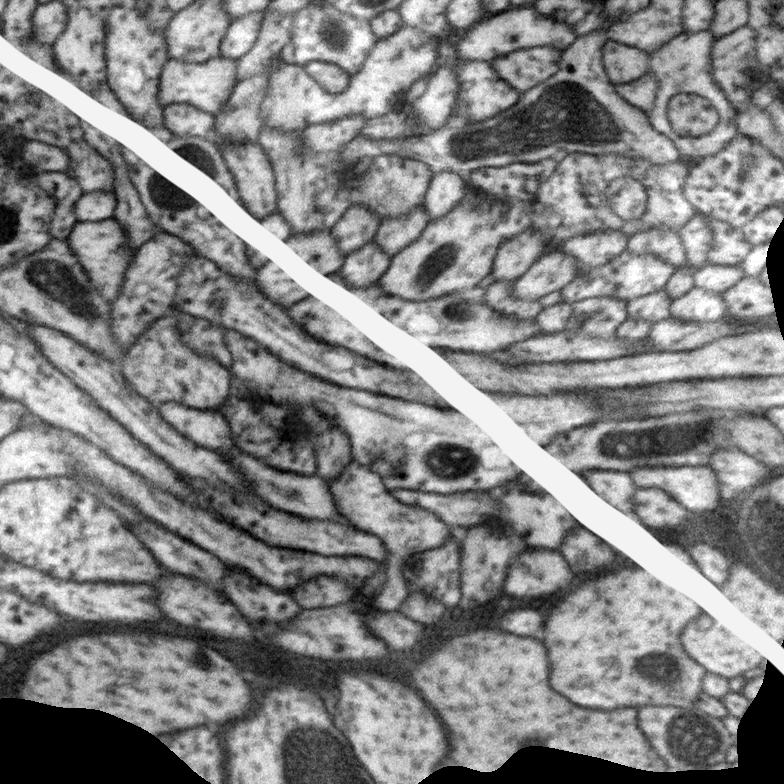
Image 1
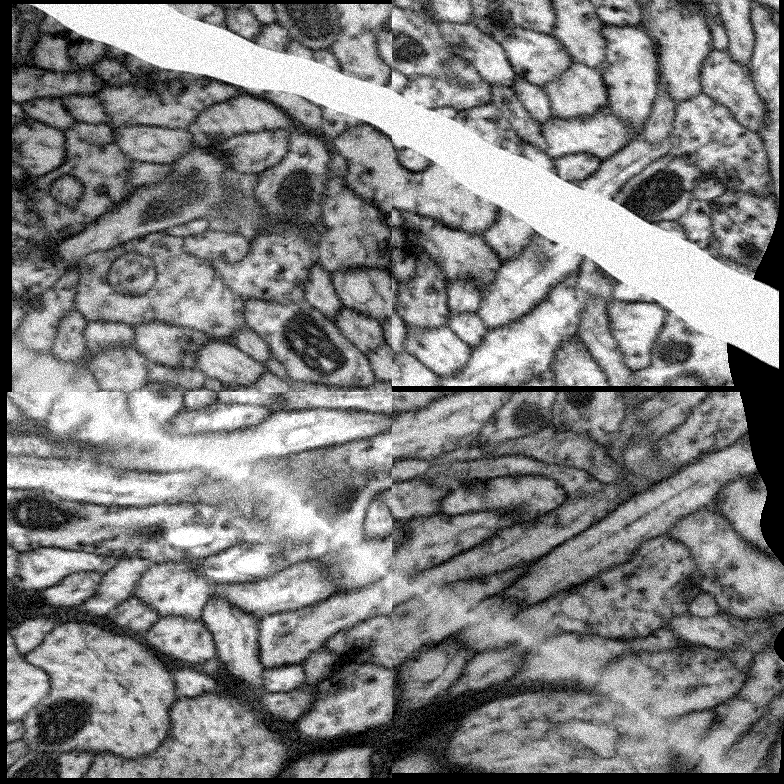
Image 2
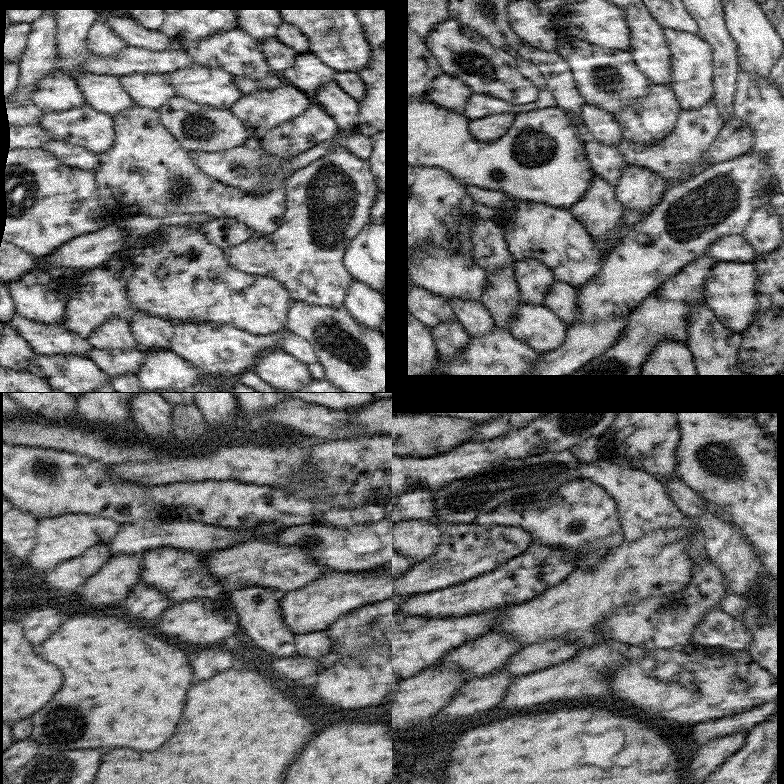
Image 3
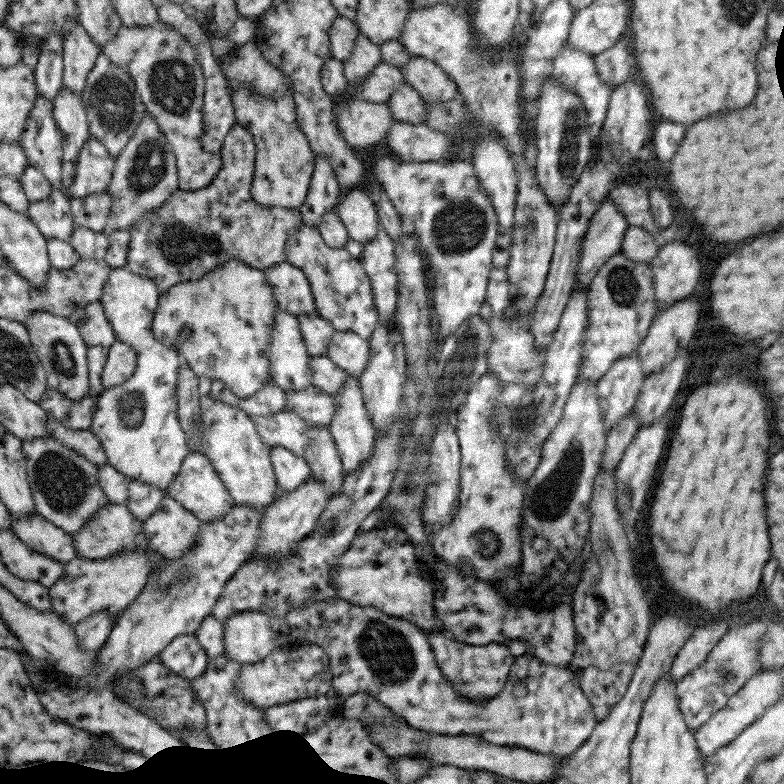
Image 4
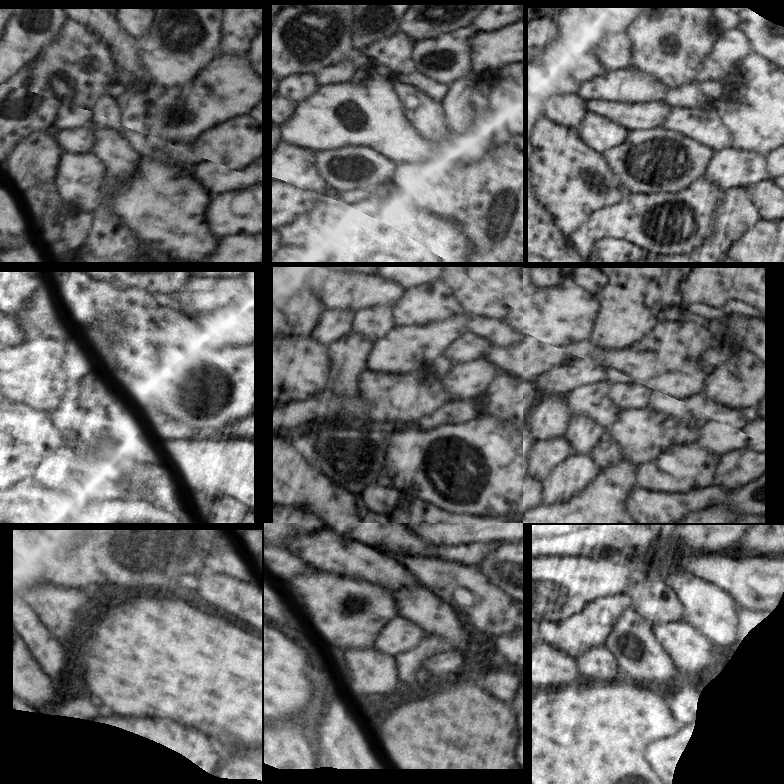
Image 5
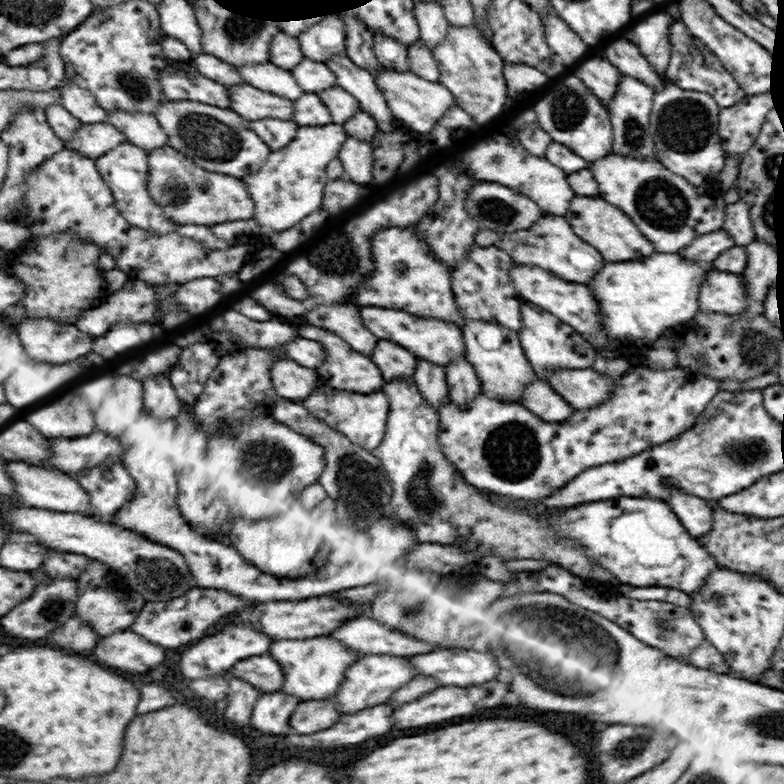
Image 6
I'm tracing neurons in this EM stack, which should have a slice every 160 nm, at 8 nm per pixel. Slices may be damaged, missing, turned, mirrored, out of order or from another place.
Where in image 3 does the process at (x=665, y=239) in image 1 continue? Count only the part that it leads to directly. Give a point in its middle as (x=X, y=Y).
(x=153, y=332)

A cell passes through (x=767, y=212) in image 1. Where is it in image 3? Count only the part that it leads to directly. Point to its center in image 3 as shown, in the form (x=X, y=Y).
(x=38, y=296)

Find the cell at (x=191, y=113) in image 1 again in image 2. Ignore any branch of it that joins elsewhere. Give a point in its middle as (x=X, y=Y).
(x=577, y=167)

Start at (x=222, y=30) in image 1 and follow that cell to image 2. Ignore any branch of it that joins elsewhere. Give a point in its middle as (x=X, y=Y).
(x=581, y=92)

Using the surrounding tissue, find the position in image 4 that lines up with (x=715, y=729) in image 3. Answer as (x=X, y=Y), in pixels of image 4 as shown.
(x=652, y=664)

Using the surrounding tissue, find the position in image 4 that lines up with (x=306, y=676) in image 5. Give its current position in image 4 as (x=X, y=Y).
(x=732, y=354)

